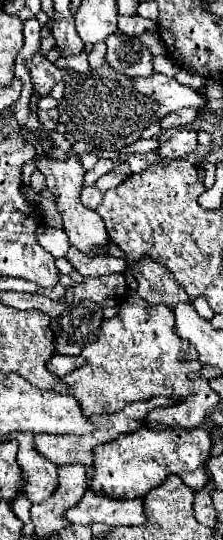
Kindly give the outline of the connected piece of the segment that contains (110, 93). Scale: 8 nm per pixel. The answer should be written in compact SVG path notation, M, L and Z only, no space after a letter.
M40 50L32 56L32 60L26 62L26 68L30 70L32 86L40 96L46 96L60 80L64 82L64 96L58 102L58 122L66 126L66 132L74 140L80 140L100 150L118 152L130 146L132 142L140 140L148 124L160 122L164 116L180 108L192 106L200 112L206 112L206 100L202 94L178 84L176 78L168 78L156 72L148 78L130 78L116 72L114 68L110 68L110 64L104 62L100 68L88 68L88 72L78 72L76 76L72 76L70 70L56 68Z

